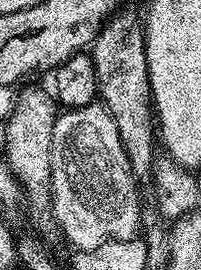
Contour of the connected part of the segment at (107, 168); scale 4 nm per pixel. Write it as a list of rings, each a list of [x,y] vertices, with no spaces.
[[[97,102],[80,111],[66,111],[58,119],[55,132],[58,137],[65,136],[65,140],[57,138],[53,142],[51,216],[55,224],[57,220],[62,234],[74,244],[77,252],[94,252],[96,248],[103,246],[103,242],[134,239],[142,227],[143,204],[140,204],[141,196],[137,193],[139,183],[133,176],[127,154],[124,152],[119,129],[104,104]]]

